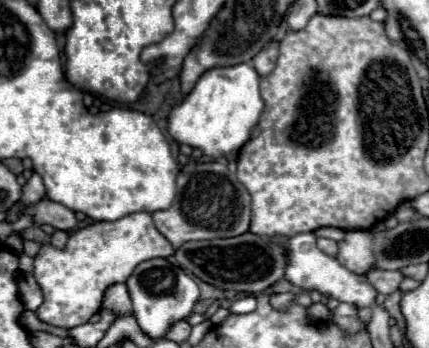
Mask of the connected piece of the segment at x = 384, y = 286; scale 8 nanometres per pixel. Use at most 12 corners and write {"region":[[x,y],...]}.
{"region":[[370,270],[366,276],[386,296],[400,290],[402,272]]}

